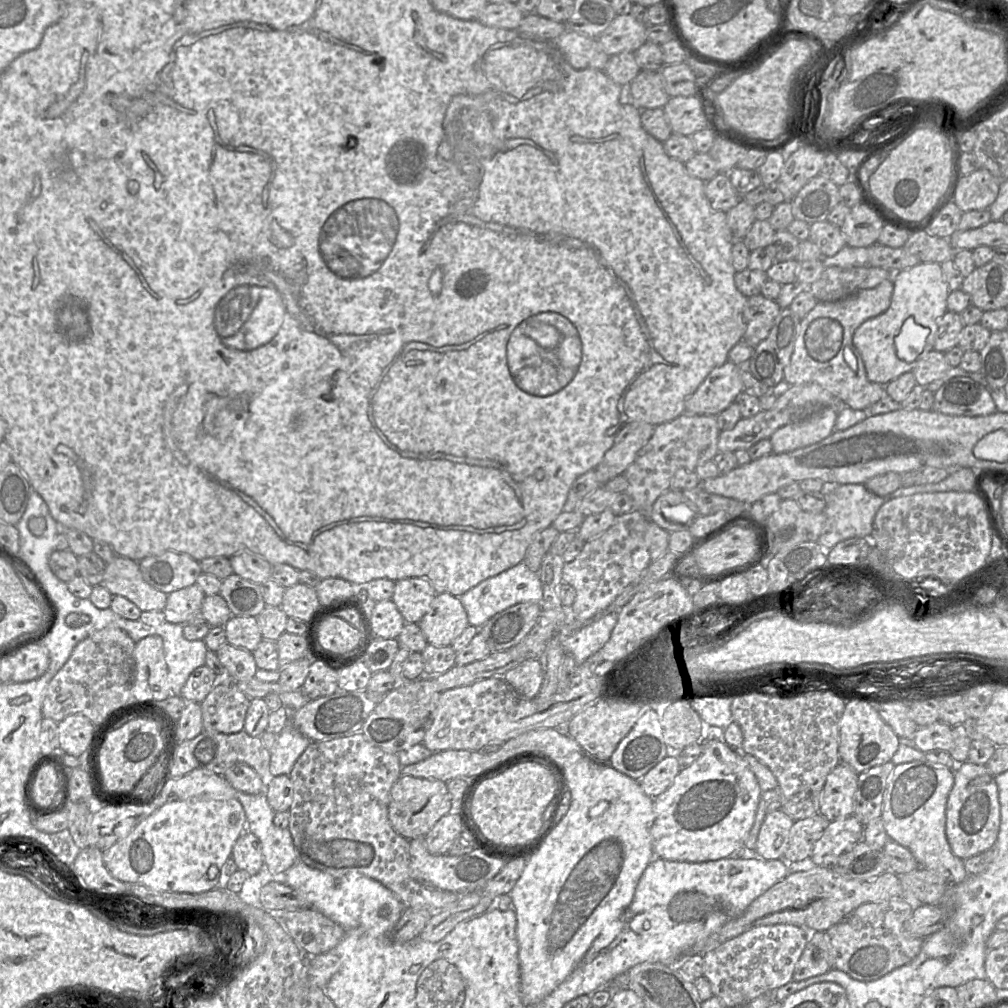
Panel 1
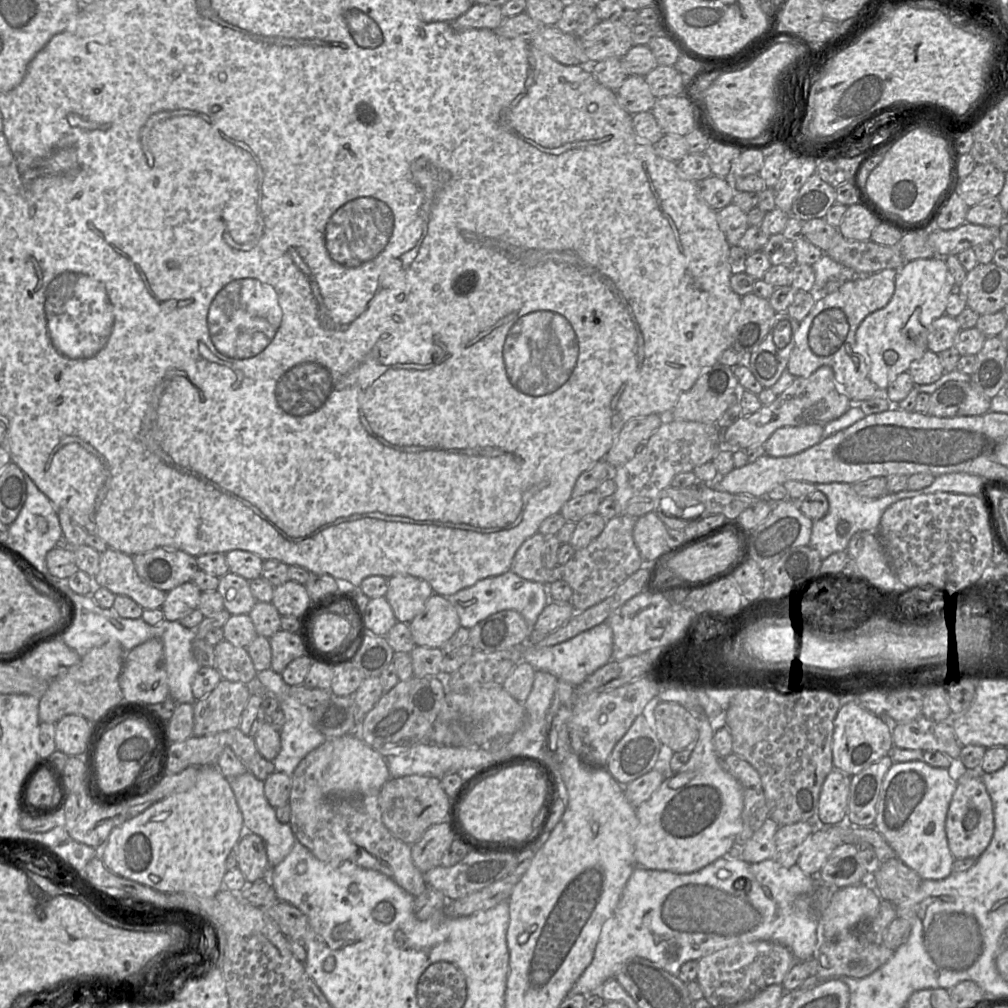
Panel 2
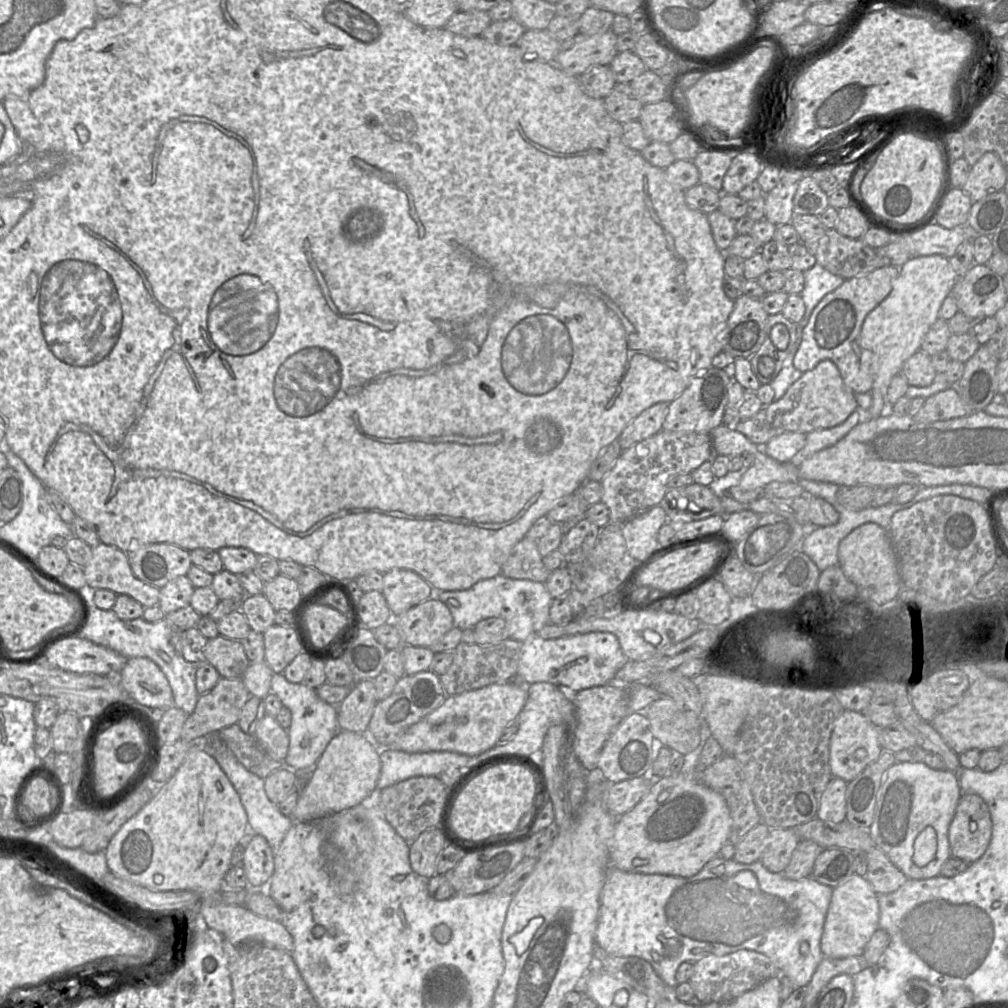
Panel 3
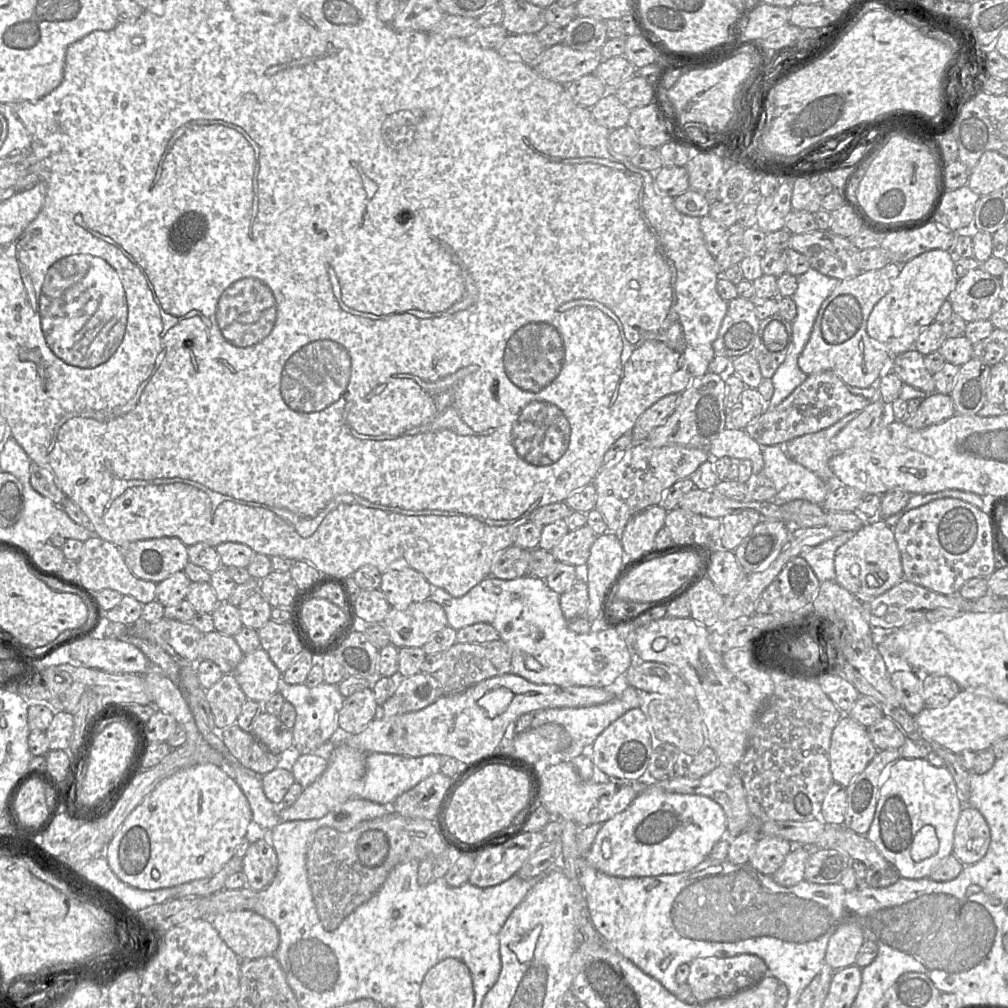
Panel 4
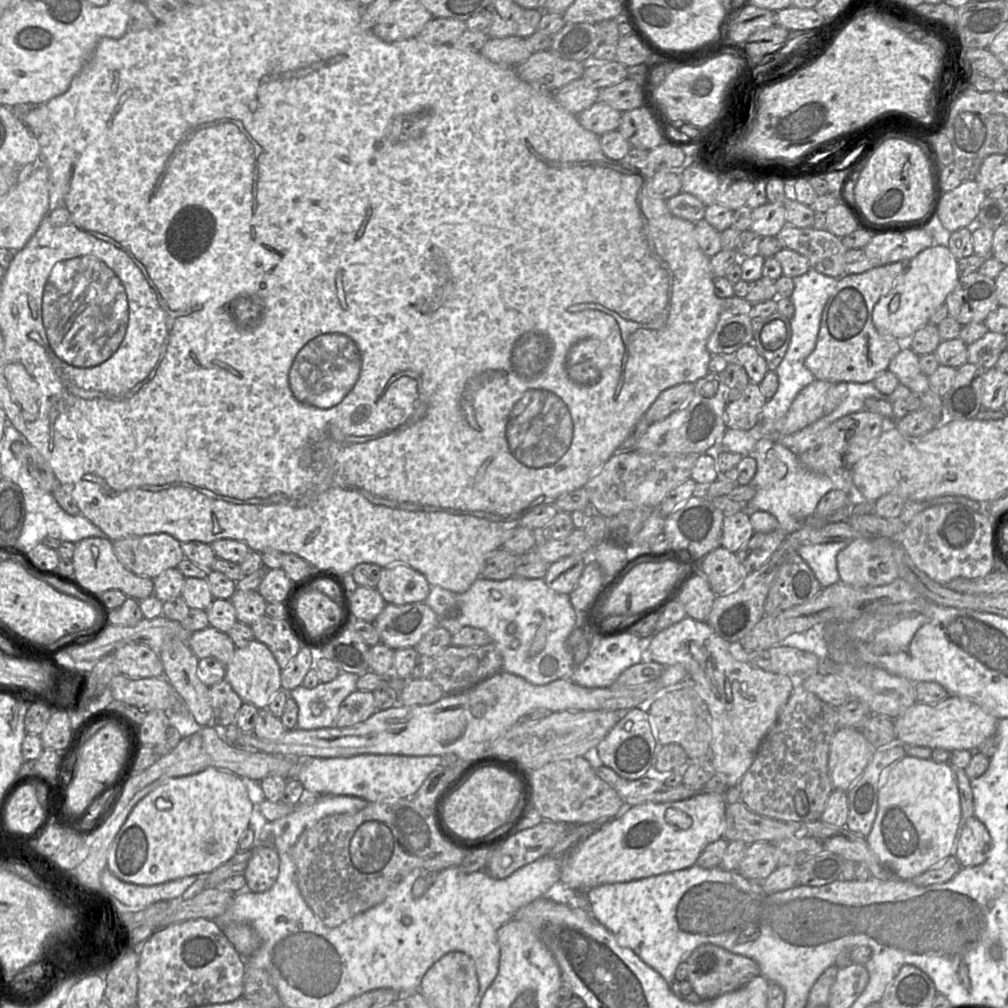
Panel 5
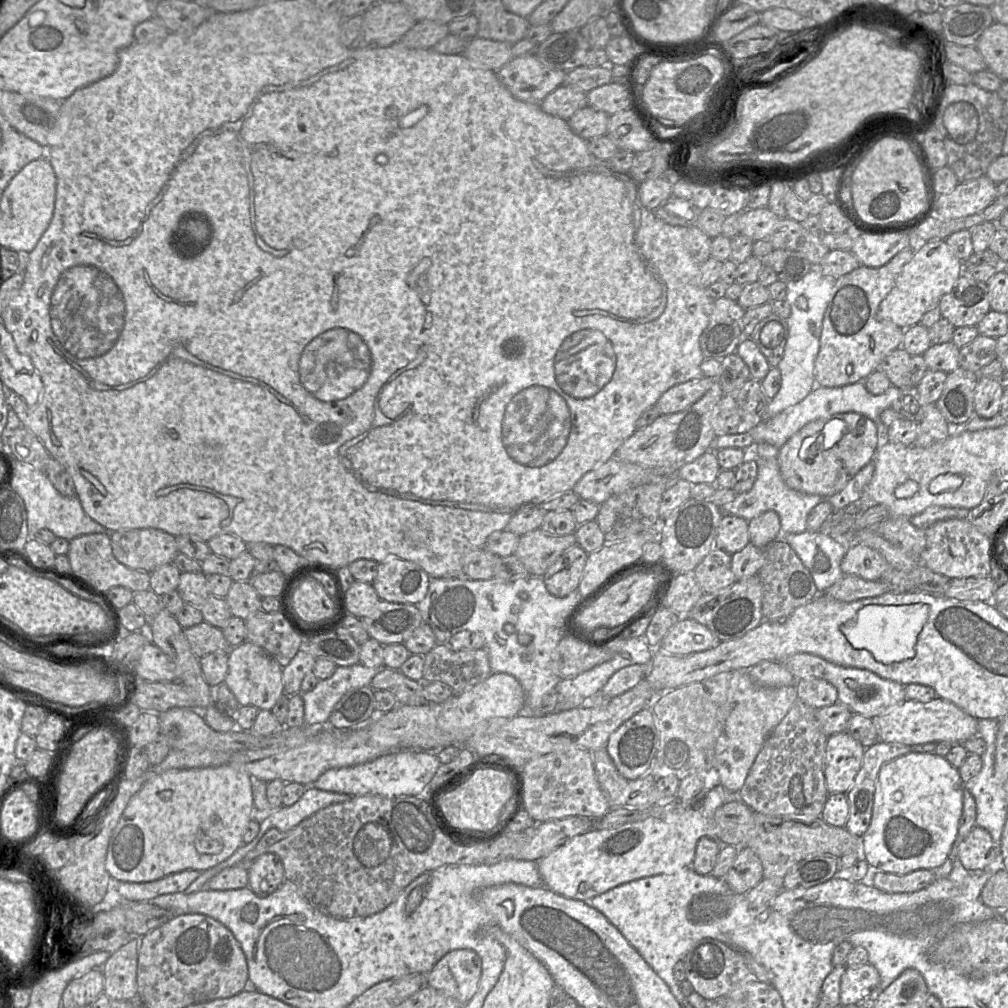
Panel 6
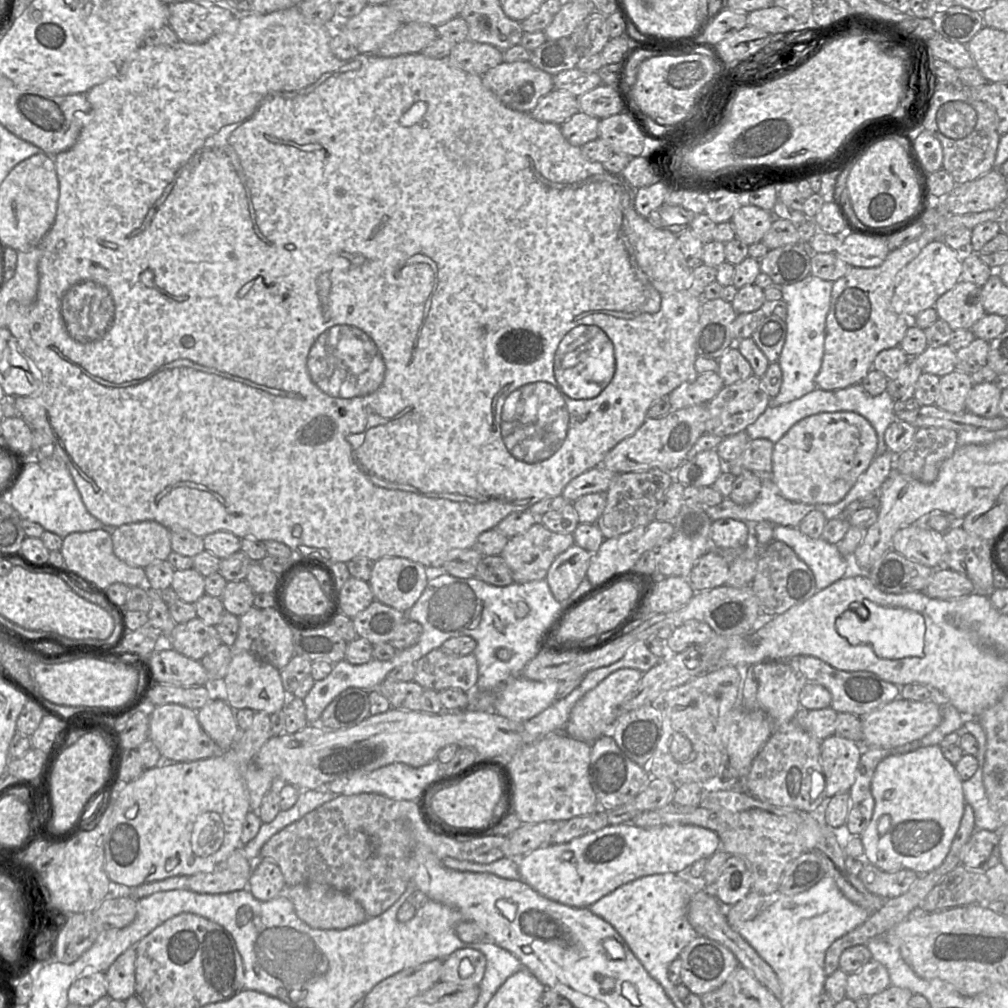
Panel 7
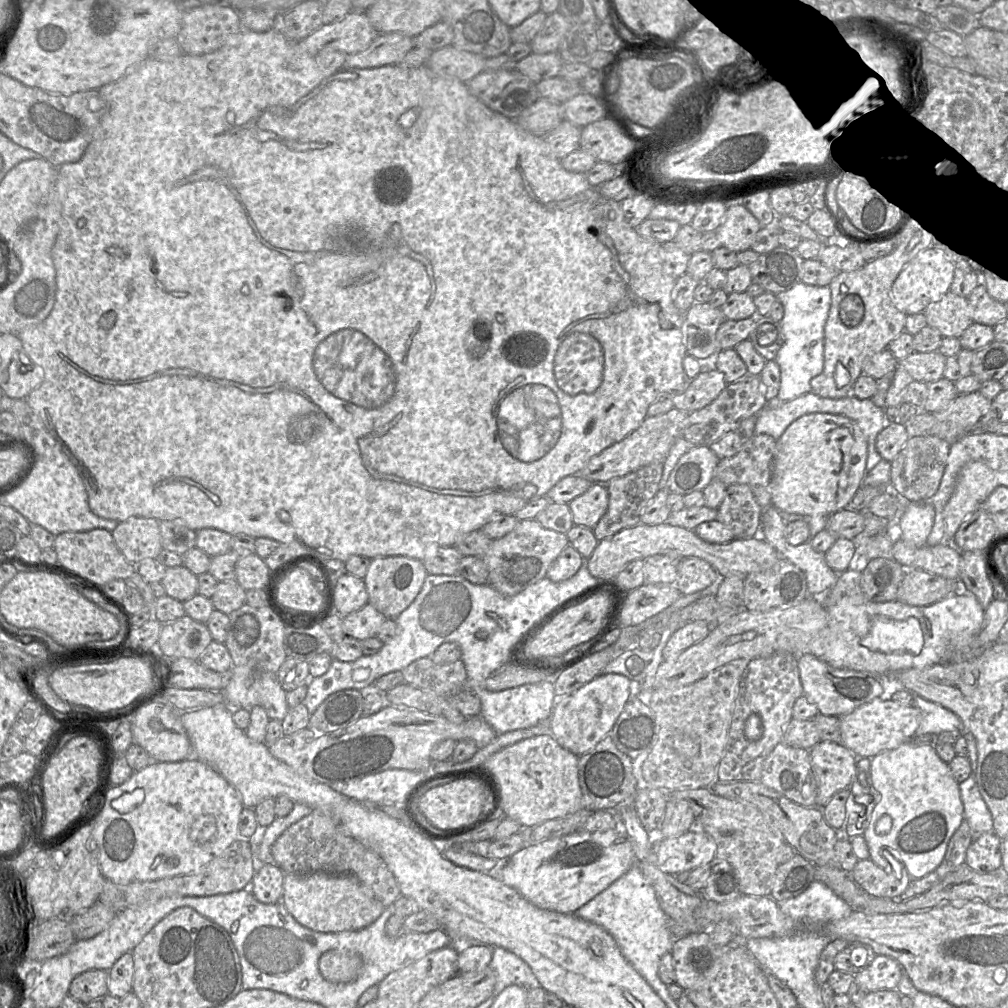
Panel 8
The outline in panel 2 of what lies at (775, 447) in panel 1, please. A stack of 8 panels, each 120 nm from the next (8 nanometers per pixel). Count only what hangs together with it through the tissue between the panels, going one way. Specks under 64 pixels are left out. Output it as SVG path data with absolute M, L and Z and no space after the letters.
M821 424L785 426L778 428L763 444L765 453L771 457L785 457L798 454L823 439Z

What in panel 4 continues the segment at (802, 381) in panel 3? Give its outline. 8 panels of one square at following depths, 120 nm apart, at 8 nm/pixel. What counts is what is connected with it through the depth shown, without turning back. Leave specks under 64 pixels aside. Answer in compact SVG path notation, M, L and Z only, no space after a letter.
M823 371L808 375L782 403L766 409L744 430L760 445L784 446L796 437L819 432L854 411L862 411L869 403L863 396L853 395L834 372Z

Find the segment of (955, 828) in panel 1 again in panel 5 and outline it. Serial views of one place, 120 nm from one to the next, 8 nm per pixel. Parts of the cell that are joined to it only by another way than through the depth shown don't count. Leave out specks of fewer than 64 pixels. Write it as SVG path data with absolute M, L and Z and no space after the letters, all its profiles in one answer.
M975 816L965 820L960 828L956 843L955 857L962 867L975 867L983 864L991 850L991 837Z

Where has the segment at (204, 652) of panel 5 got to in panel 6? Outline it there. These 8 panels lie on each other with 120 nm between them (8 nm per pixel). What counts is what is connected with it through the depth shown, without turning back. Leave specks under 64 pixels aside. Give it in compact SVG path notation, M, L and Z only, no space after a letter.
M205 621L184 629L184 635L192 652L199 659L216 651L230 650L222 630Z

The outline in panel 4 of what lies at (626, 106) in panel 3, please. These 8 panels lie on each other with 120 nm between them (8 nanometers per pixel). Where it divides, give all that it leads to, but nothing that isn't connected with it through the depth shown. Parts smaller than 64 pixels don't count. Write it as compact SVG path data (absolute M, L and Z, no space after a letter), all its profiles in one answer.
M608 91L590 110L593 118L609 130L628 125L631 113L613 91Z

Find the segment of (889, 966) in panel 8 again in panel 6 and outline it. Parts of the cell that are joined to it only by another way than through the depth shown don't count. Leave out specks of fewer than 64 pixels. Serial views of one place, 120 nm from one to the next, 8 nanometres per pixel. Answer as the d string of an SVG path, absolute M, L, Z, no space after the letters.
M871 964L846 968L840 983L840 1005L854 1005L873 997L880 983L880 974Z

